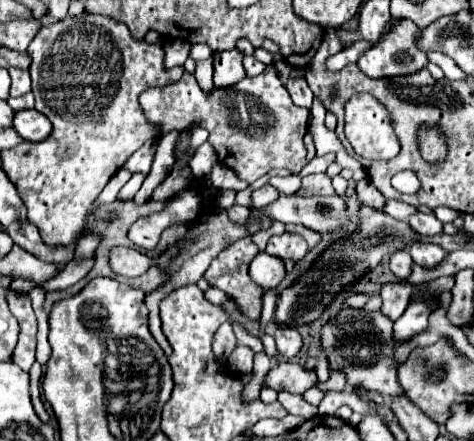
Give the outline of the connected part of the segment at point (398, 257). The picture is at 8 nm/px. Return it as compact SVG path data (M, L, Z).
M405 249L405 251L399 251L399 253L393 253L391 255L391 261L389 261L389 265L391 265L391 271L399 277L399 279L407 279L409 275L411 275L411 255L409 255L409 251Z

